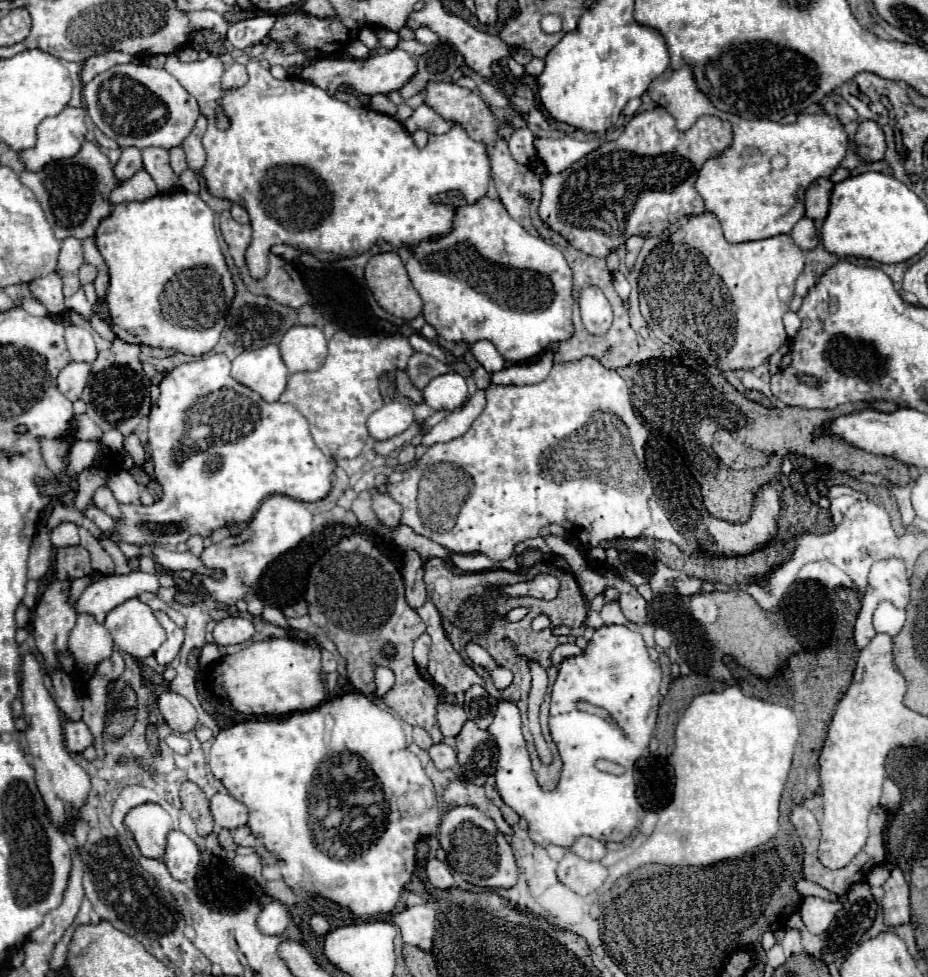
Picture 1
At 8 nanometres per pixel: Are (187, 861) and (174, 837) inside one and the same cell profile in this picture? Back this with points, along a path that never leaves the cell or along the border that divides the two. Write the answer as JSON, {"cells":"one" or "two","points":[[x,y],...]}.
{"cells":"one","points":[[186,849]]}

